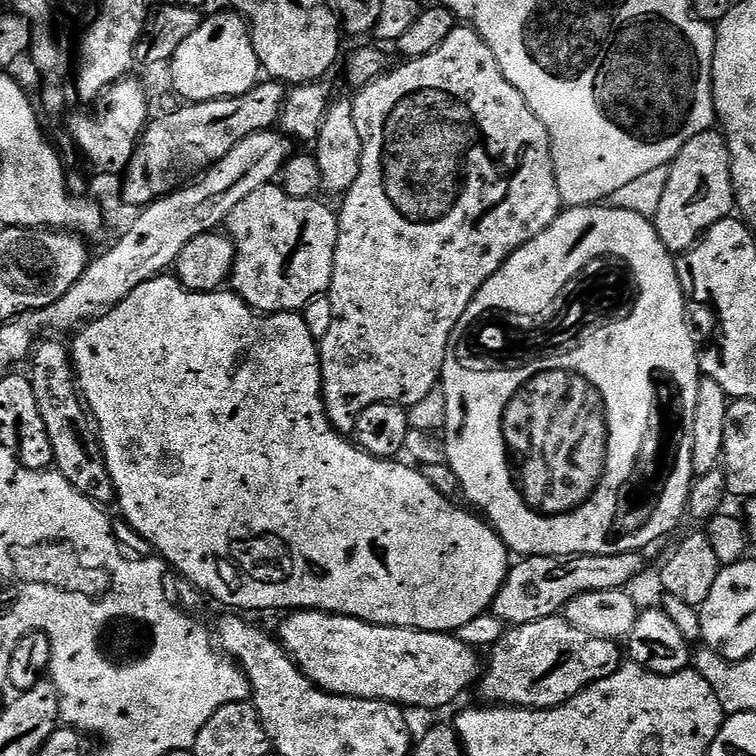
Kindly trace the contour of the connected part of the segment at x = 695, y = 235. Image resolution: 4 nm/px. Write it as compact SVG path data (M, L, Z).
M709 130L690 138L668 168L670 182L654 218L656 233L666 250L683 254L699 242L714 225L729 219L736 208L736 192L732 188L732 159L723 131Z

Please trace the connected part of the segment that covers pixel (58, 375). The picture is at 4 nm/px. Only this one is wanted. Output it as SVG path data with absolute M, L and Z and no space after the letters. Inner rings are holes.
M48 338L48 340L43 344L43 342L37 343L35 345L34 351L30 357L30 365L32 364L32 372L30 371L30 379L32 385L34 386L34 398L38 398L38 408L42 410L43 421L46 422L46 430L50 434L50 444L54 446L54 468L55 471L59 472L61 476L66 478L66 482L70 482L70 486L74 486L74 490L78 490L82 495L86 498L90 498L96 504L101 506L108 506L108 503L113 503L116 500L116 487L114 486L114 482L112 481L112 475L110 474L110 470L106 466L106 462L104 461L104 447L100 444L100 428L96 424L95 420L92 419L91 412L88 411L87 404L84 403L79 391L78 391L78 381L76 379L76 369L72 363L72 354L67 343L59 344L59 339L56 338Z

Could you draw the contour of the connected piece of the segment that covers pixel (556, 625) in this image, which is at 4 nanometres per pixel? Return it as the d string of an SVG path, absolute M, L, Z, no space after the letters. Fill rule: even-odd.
M560 614L509 627L504 637L492 645L490 655L478 689L489 705L510 708L562 706L594 682L610 678L626 660L617 641L594 638L594 634L577 630Z

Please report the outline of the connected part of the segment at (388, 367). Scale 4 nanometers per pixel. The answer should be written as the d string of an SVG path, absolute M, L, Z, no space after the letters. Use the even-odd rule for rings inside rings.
M457 26L446 38L446 42L442 42L440 48L435 48L433 52L425 56L420 56L417 60L404 62L401 68L395 68L393 67L391 70L385 72L384 75L379 76L374 82L370 82L365 88L359 89L352 100L354 126L358 126L358 138L362 138L362 158L360 159L358 178L354 182L354 186L350 186L350 190L343 193L342 200L344 200L344 205L338 208L338 242L334 250L334 274L332 275L332 281L326 293L330 298L330 306L334 306L334 322L330 326L330 331L326 333L326 338L319 341L318 344L320 349L320 377L322 378L326 414L333 428L341 434L355 433L358 418L362 414L362 410L366 410L366 406L374 406L375 404L401 404L406 409L413 408L415 404L422 402L422 398L426 398L426 394L430 394L430 390L438 387L444 374L448 343L454 334L454 326L458 326L462 314L466 314L466 310L471 306L472 299L476 297L478 290L482 290L485 282L517 250L522 246L526 246L526 242L530 242L530 238L538 238L538 234L542 234L542 230L546 230L546 226L550 226L550 222L554 222L554 218L558 218L562 211L560 191L558 190L558 182L556 181L556 167L552 164L552 143L548 137L548 130L542 124L540 118L534 114L529 100L524 97L522 92L518 91L515 84L511 84L508 81L507 76L502 74L502 66L498 66L498 58L494 58L494 50L490 50L490 46L486 46L486 42L476 33L475 28L471 26Z

